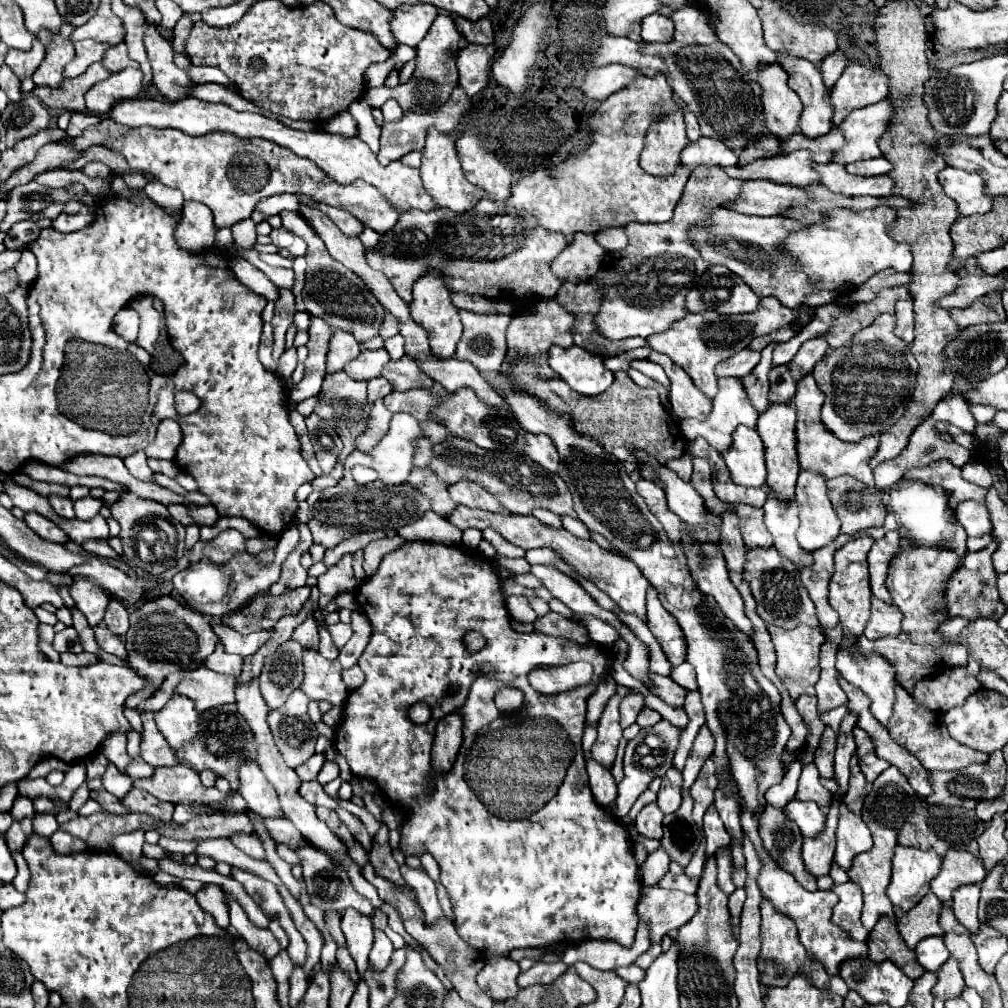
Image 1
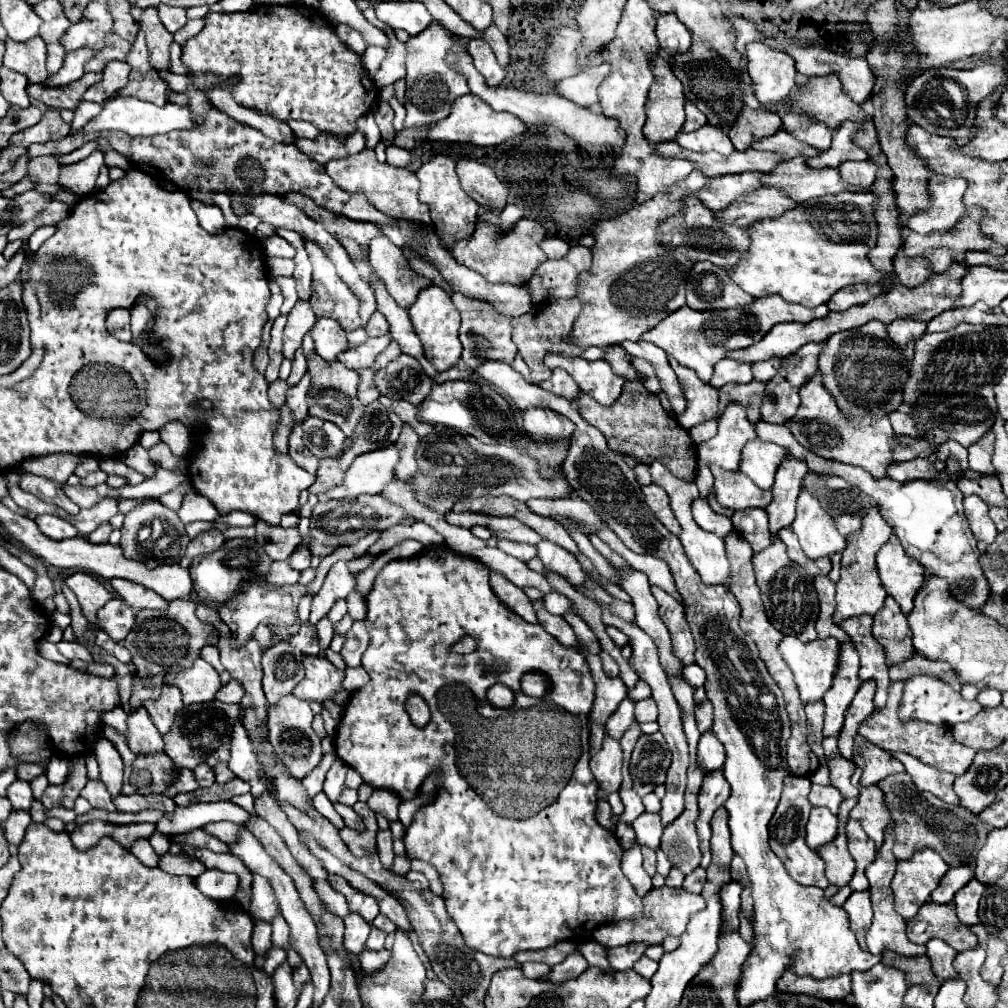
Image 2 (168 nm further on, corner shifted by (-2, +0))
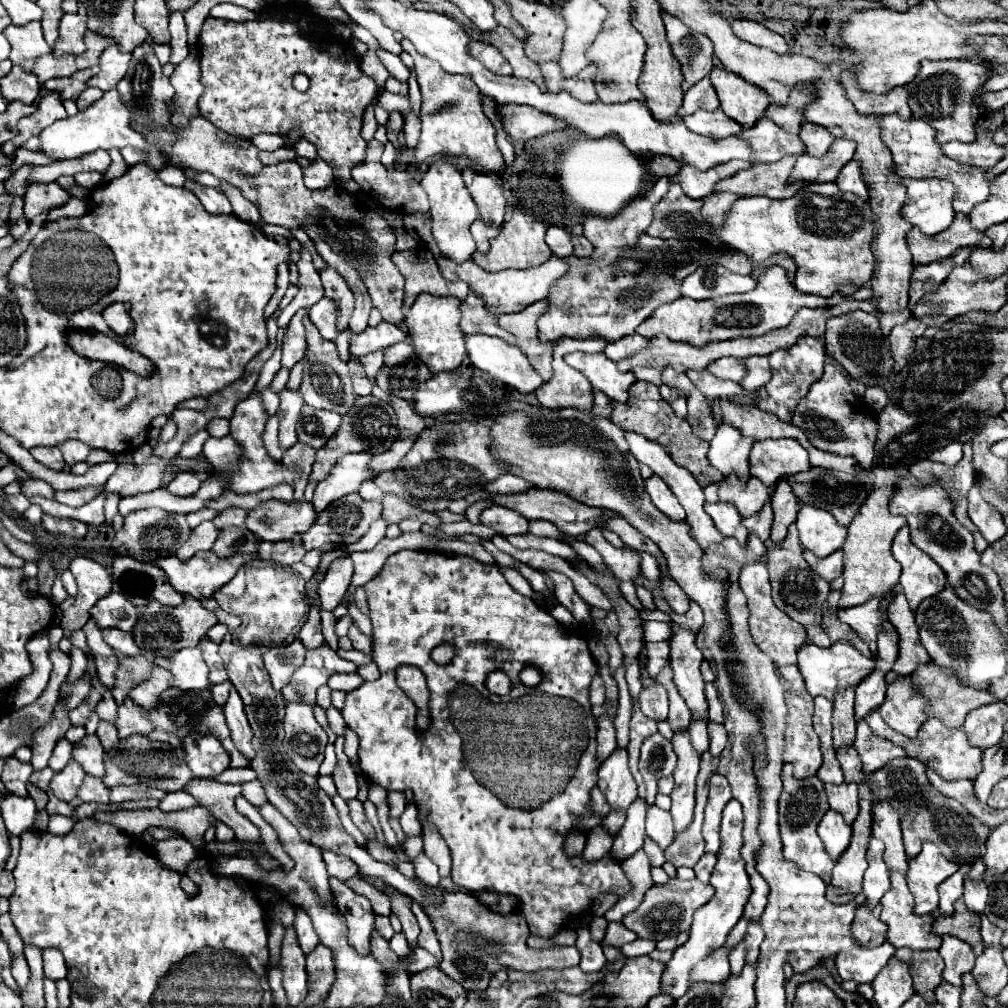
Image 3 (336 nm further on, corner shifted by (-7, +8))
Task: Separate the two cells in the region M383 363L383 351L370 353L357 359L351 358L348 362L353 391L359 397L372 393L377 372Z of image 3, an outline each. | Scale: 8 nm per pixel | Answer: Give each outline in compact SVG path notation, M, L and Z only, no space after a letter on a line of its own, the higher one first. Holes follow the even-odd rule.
M377 351L370 353L367 356L361 356L357 358L357 360L358 363L361 363L364 367L368 380L374 385L377 372L380 370L383 363L383 351Z
M351 358L348 362L349 373L353 391L359 397L368 396L372 393L373 384L368 380L364 367L357 359Z

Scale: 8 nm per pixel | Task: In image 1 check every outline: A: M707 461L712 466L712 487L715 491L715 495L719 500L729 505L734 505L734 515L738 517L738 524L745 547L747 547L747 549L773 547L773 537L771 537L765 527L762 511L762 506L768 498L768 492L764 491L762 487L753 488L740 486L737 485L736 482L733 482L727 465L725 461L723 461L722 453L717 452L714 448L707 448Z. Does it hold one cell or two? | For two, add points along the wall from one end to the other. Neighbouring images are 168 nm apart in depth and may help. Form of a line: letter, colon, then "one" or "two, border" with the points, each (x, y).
A: two, border (734, 505), (744, 503), (761, 508)

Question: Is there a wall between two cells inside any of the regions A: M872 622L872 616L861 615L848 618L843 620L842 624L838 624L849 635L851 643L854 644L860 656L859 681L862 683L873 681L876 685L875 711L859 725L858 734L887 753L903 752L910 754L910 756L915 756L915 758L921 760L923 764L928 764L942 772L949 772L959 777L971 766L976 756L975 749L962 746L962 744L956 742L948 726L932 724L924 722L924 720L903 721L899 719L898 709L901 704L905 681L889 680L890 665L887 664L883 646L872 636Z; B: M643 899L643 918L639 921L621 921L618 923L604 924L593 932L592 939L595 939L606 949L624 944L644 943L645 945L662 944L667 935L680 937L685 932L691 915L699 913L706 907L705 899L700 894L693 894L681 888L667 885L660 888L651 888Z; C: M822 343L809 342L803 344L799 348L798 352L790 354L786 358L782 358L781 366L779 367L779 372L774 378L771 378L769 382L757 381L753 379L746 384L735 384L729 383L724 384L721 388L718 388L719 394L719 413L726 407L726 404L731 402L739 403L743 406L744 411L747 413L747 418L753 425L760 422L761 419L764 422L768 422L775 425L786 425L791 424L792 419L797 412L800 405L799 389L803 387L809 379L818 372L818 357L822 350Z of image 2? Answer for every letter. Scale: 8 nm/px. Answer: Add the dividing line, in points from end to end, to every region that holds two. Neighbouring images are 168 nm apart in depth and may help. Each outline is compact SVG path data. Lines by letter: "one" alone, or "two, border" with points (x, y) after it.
A: two, border (890, 681), (887, 689), (886, 703), (882, 708), (875, 710)
B: one
C: two, border (766, 382), (759, 409), (762, 418)

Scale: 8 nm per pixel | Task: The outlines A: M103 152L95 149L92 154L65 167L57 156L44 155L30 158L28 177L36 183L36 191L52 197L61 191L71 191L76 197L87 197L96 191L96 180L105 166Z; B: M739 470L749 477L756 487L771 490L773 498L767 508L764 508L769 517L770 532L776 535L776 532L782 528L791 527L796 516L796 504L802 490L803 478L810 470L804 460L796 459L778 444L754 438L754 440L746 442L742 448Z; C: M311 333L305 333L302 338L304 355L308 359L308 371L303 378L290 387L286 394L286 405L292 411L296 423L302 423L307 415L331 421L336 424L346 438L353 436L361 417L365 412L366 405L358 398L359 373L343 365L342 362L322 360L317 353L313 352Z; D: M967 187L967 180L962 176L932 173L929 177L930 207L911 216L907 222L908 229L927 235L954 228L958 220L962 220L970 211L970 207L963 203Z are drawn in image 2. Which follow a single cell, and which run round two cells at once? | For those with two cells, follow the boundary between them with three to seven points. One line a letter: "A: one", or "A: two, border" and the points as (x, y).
A: two, border (64, 166), (60, 169), (58, 180), (68, 190)
B: two, border (786, 452), (785, 457), (776, 468), (770, 489)
C: two, border (308, 370), (311, 377), (310, 387), (306, 393), (308, 414)
D: one

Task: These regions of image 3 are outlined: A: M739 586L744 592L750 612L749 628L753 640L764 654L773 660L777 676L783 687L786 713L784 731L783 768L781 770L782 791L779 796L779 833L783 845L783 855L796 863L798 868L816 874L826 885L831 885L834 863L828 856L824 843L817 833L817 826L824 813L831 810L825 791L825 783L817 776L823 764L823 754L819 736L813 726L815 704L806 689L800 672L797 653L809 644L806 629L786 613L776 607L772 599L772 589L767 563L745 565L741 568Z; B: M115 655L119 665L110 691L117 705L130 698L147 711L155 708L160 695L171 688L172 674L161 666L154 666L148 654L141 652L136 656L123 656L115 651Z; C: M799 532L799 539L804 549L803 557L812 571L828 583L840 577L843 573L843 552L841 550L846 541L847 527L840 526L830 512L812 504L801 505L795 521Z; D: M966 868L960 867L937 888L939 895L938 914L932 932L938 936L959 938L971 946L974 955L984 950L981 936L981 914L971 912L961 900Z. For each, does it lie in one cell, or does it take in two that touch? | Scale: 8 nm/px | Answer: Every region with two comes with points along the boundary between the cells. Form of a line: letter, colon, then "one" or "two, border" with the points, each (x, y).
A: two, border (783, 763), (792, 766), (792, 773), (796, 777), (816, 775)
B: two, border (154, 666), (141, 682), (138, 682), (127, 692), (127, 697)
C: two, border (840, 549), (836, 549), (823, 557), (818, 557), (808, 549), (804, 550)
D: two, border (960, 899), (953, 904), (953, 911), (950, 914), (938, 914)

